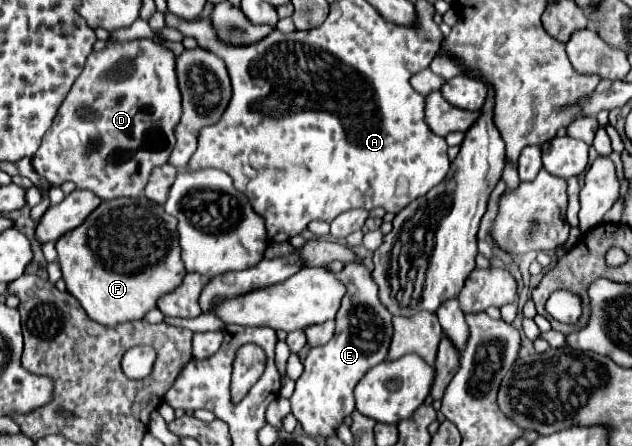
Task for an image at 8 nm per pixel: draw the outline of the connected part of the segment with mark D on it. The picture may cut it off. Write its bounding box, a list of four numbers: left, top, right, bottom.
[33,39,181,199]

